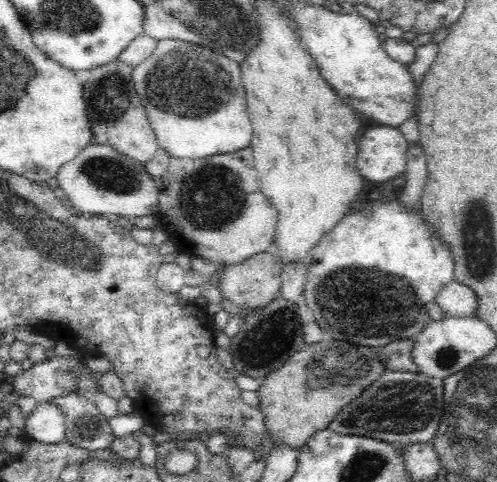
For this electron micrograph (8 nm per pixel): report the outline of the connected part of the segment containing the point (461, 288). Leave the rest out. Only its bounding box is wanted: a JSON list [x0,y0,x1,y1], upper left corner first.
[435,281,477,317]

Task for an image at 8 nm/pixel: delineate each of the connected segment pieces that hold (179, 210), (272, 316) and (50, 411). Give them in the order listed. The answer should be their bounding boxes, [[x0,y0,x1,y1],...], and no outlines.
[[156,148,277,267],[229,294,306,380],[25,403,65,444]]

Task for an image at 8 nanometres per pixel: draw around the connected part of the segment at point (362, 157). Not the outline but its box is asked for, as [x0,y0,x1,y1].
[356,127,409,182]

